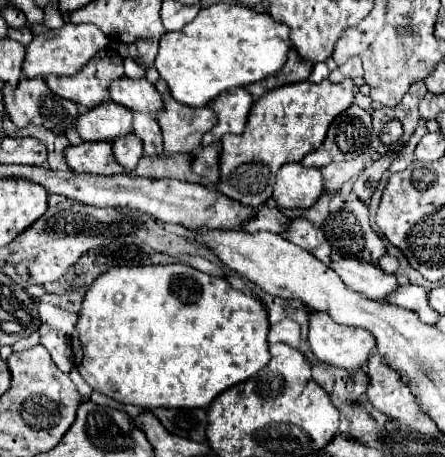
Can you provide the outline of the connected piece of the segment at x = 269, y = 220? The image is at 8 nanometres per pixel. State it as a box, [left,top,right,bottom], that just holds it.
[243,205,289,235]

